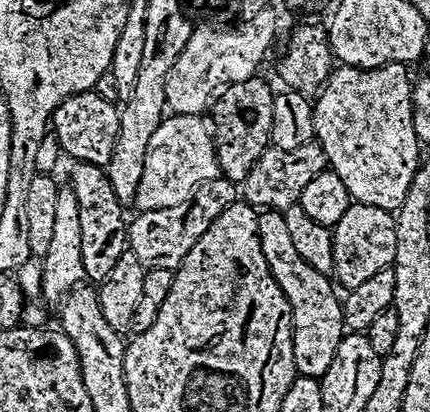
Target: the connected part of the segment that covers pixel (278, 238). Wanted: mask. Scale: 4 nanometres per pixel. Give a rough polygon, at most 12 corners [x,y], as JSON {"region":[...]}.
{"region":[[260,211],[268,268],[292,308],[298,373],[319,378],[345,334],[330,277],[296,252],[282,211]]}

